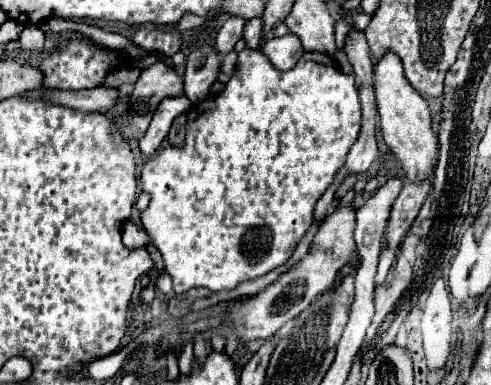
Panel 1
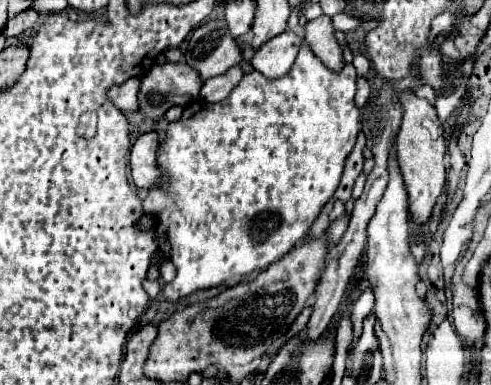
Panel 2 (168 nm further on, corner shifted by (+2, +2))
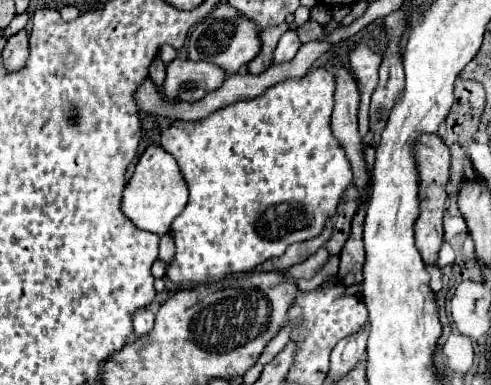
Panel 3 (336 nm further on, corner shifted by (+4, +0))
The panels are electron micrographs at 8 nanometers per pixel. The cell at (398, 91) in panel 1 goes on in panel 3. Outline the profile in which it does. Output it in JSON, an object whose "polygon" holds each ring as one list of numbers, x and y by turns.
{"polygon":[[436,133,426,135,426,137,430,137,428,145,422,139,418,139,414,143,414,159,416,159,418,175,420,175,420,217,414,223,414,237,416,237,416,247,422,253,424,263,434,265,438,259,438,251,440,251,440,243,442,243,442,235,444,235,442,217,444,217,444,209,446,209,446,183,448,183,448,175,450,175,450,151]]}

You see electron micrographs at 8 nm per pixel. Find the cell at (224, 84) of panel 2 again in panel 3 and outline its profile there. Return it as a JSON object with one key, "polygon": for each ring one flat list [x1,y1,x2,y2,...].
{"polygon":[[286,31,286,33,280,37,280,41,278,41,276,49,274,49,272,63,276,65,276,63,292,61,298,49,300,49,300,41,298,41,298,37,296,37,296,31]]}

